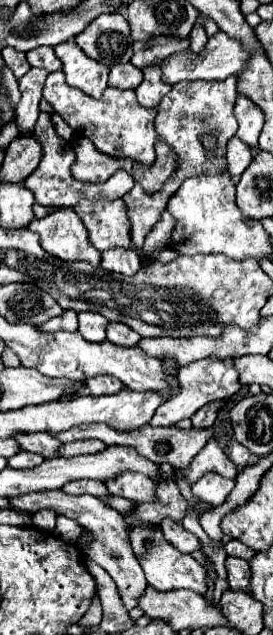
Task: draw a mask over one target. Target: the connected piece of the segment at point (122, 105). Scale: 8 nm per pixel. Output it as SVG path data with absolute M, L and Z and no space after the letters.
M55 71L55 73L49 73L45 81L43 97L51 103L53 111L57 111L77 133L81 133L83 137L89 137L101 153L107 153L113 157L129 157L143 165L151 165L155 161L153 145L157 141L157 131L153 123L155 123L157 109L147 109L139 105L133 89L119 91L109 87L101 99L93 99L83 91L69 87L65 83L63 71Z

